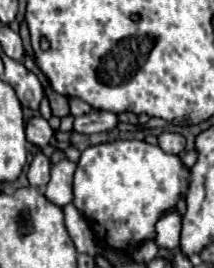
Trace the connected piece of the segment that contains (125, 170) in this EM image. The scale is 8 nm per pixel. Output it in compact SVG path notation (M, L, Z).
M126 139L126 141L112 141L112 143L102 143L102 145L92 145L88 149L82 151L82 157L78 161L78 167L76 167L76 175L74 175L74 205L78 207L78 211L92 223L92 229L98 237L98 243L106 249L116 249L116 251L124 251L124 249L130 249L130 247L136 247L138 243L142 241L150 241L154 239L154 225L156 221L160 219L160 215L166 211L166 209L172 209L176 207L178 203L178 197L182 193L186 193L188 189L188 169L182 165L180 157L178 155L170 155L170 153L164 153L158 145L148 145L146 141L138 141L138 139Z

